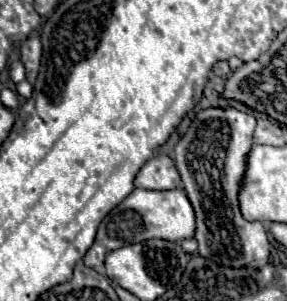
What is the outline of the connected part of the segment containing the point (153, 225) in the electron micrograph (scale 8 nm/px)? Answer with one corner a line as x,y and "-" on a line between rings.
133,189
129,197
125,197
99,225
93,247
83,257
83,263
97,273
105,273
105,255
113,249
121,249
121,245
133,245
137,241
147,239
163,239
163,241
183,241
195,237
195,213
191,201
183,189
169,191
145,191

